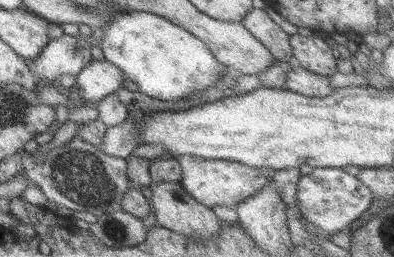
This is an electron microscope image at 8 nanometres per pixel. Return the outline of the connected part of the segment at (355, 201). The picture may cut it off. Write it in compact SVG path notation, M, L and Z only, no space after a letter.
M313 168L312 173L301 175L297 183L296 212L308 223L322 229L326 237L349 230L355 219L370 207L375 195L356 176L349 175L342 168Z

